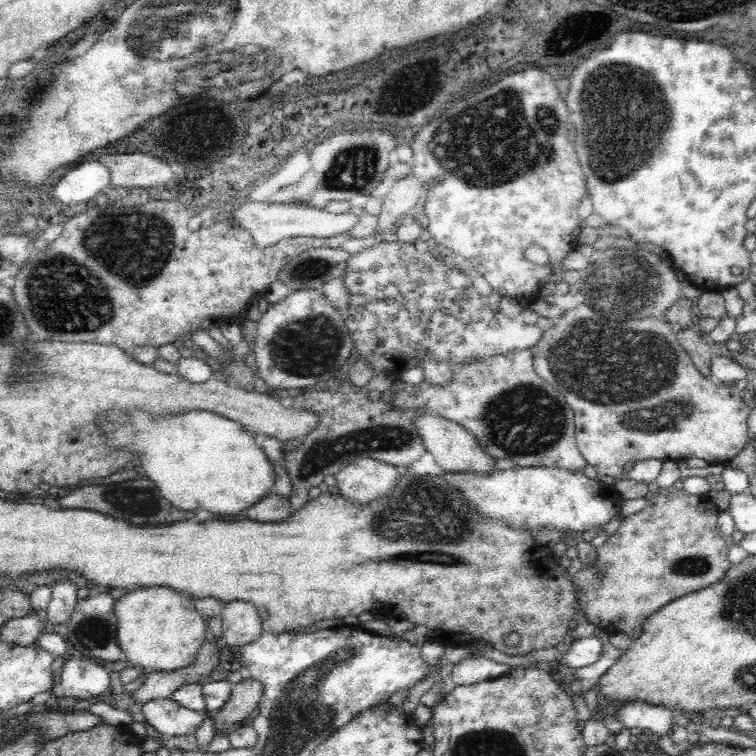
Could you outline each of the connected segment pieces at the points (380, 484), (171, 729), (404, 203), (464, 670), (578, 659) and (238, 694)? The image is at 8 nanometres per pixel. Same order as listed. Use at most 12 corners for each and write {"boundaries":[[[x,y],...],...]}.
{"boundaries":[[[374,458],[335,474],[340,495],[363,505],[388,494],[400,474]],[[171,698],[142,706],[147,724],[168,737],[195,734],[205,714]],[[414,178],[394,182],[384,196],[374,236],[418,204]],[[484,656],[450,666],[450,681],[471,685],[494,680],[510,670]],[[605,637],[575,638],[560,664],[578,669],[602,657]],[[252,677],[234,684],[213,713],[214,734],[228,732],[257,708],[264,685]]]}

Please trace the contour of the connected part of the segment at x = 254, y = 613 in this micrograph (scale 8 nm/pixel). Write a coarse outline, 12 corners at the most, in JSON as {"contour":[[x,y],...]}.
{"contour":[[245,601],[221,610],[223,637],[232,648],[263,633],[256,607]]}

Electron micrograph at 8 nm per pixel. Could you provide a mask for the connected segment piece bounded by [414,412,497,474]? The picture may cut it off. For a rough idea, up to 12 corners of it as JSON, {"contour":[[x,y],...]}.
{"contour":[[426,412],[414,418],[442,472],[486,474],[495,458],[462,425]]}

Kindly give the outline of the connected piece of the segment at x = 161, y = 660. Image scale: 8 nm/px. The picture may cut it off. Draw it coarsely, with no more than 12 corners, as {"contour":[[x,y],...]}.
{"contour":[[152,587],[115,601],[115,638],[146,672],[187,668],[206,618]]}

